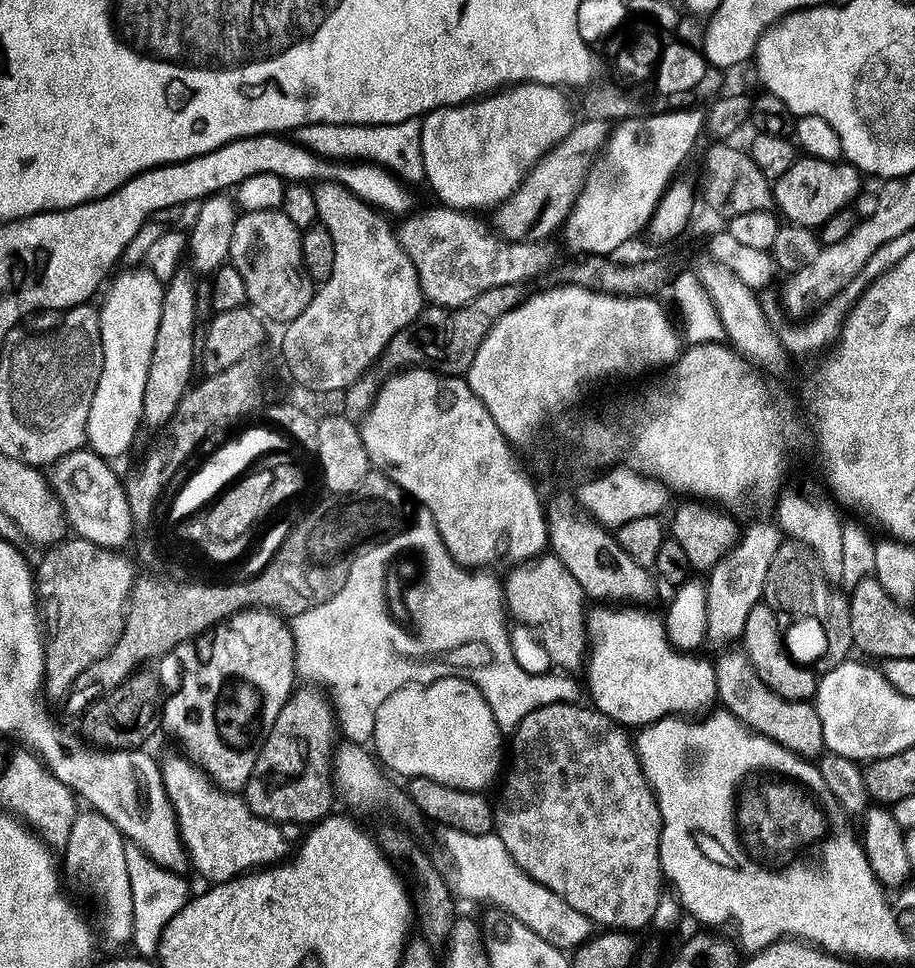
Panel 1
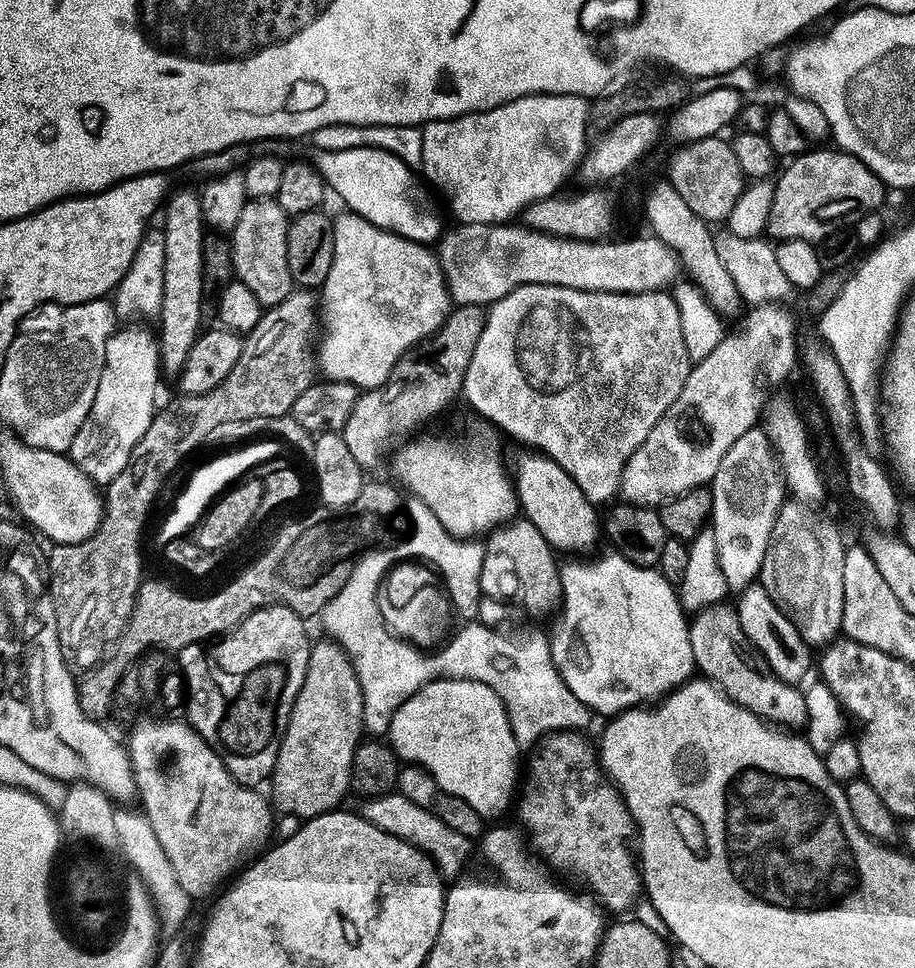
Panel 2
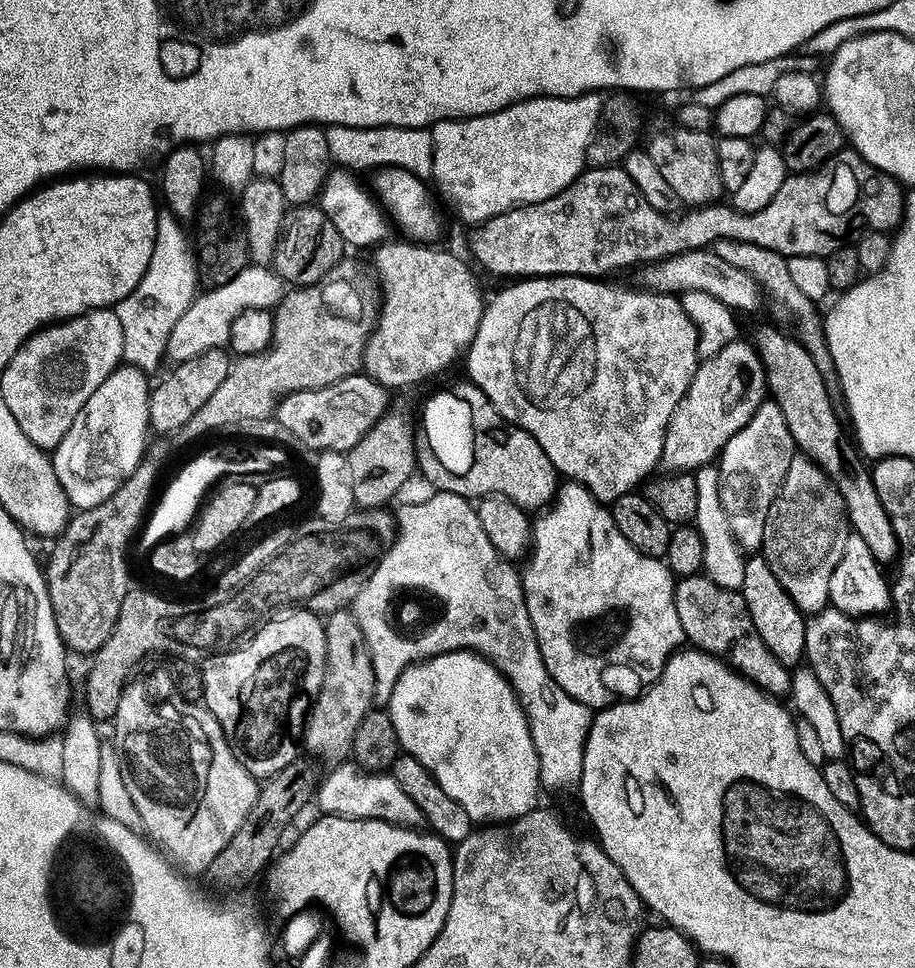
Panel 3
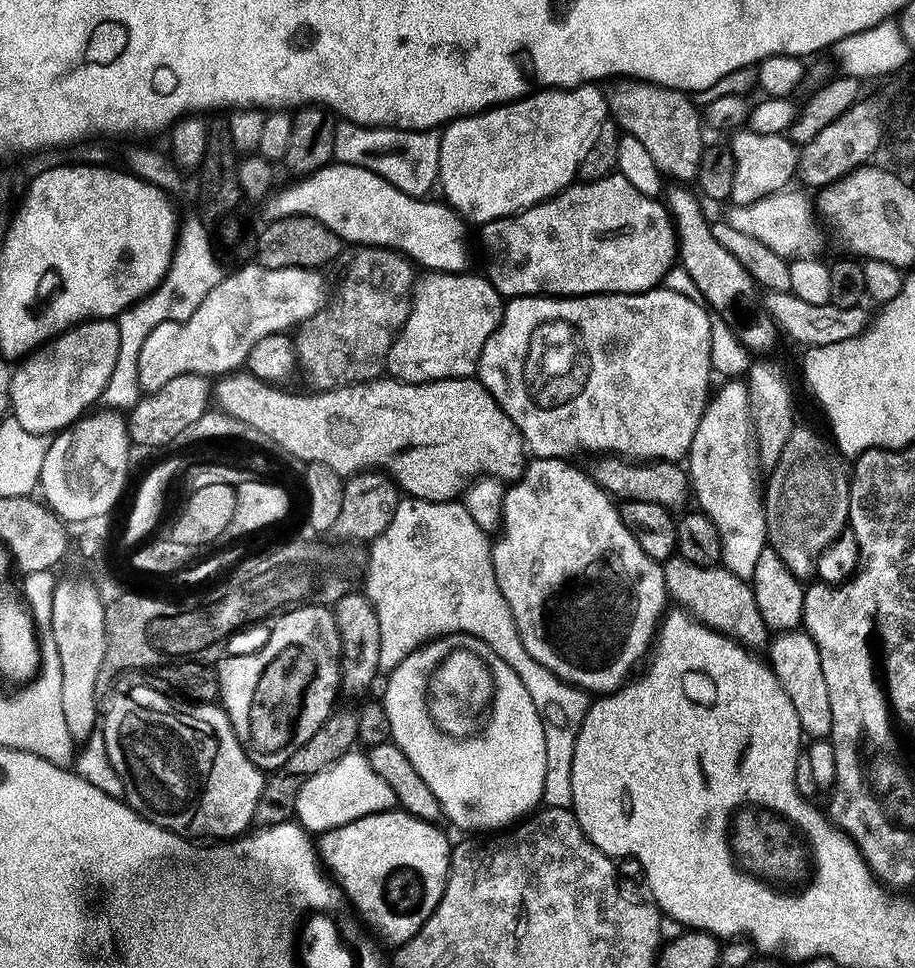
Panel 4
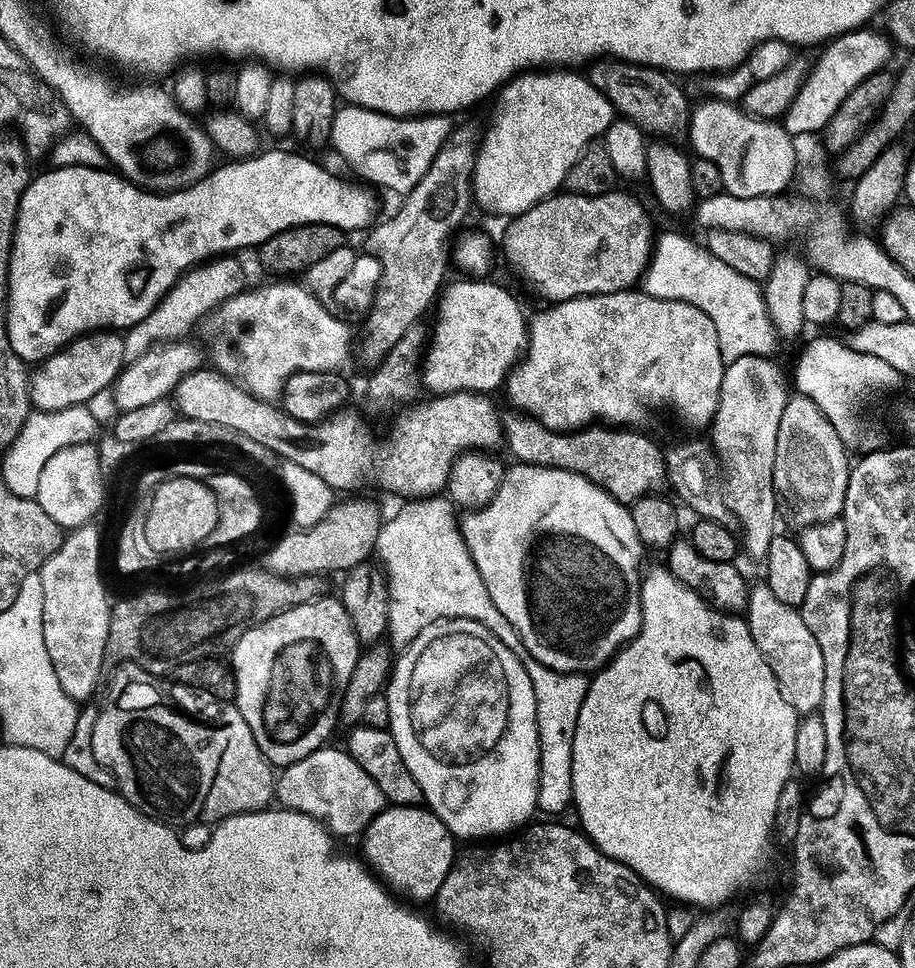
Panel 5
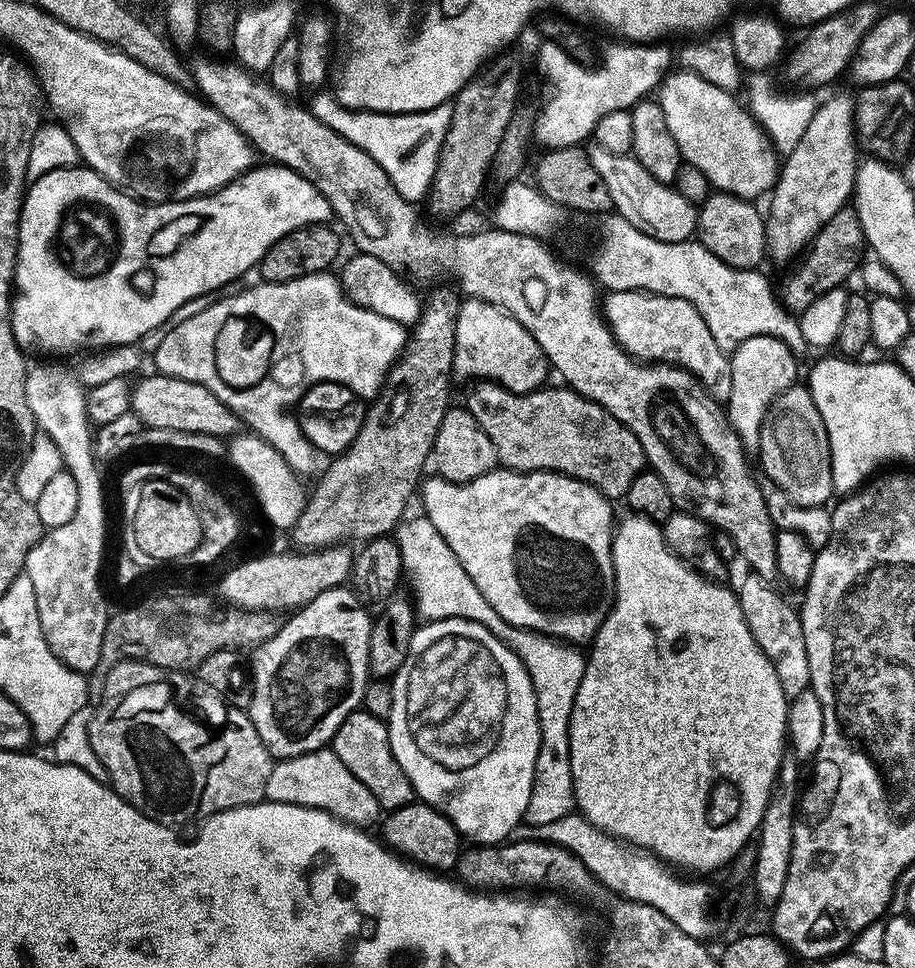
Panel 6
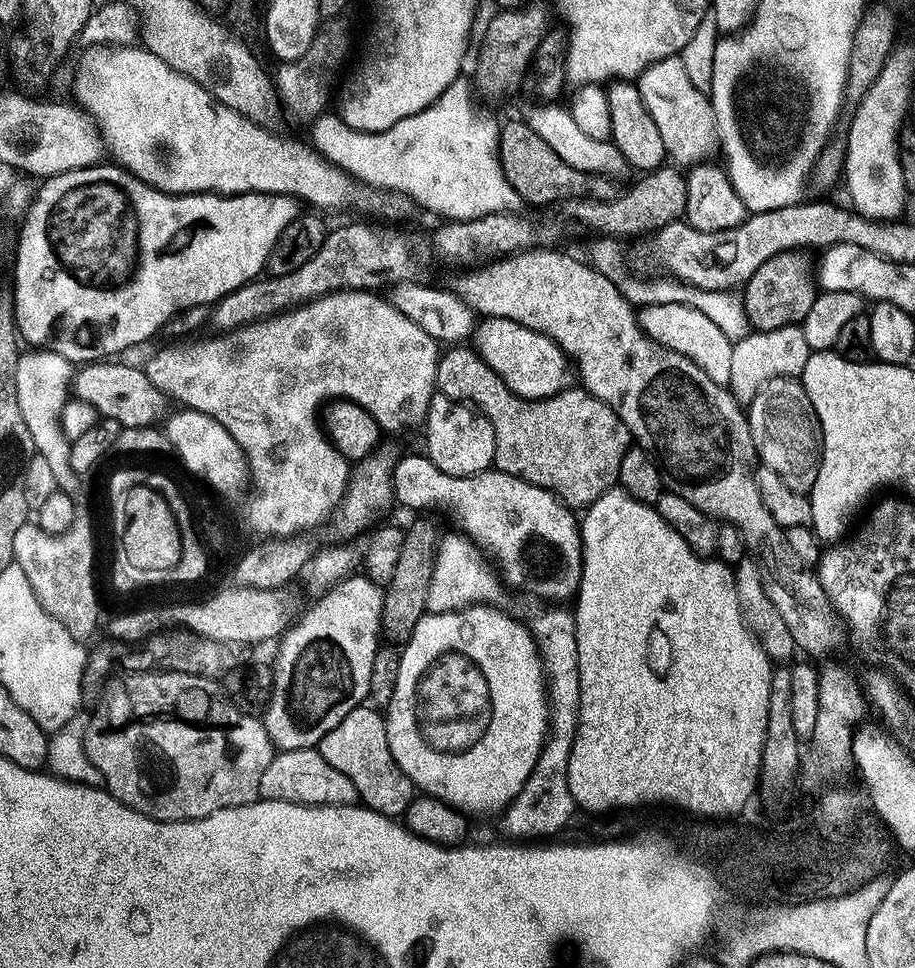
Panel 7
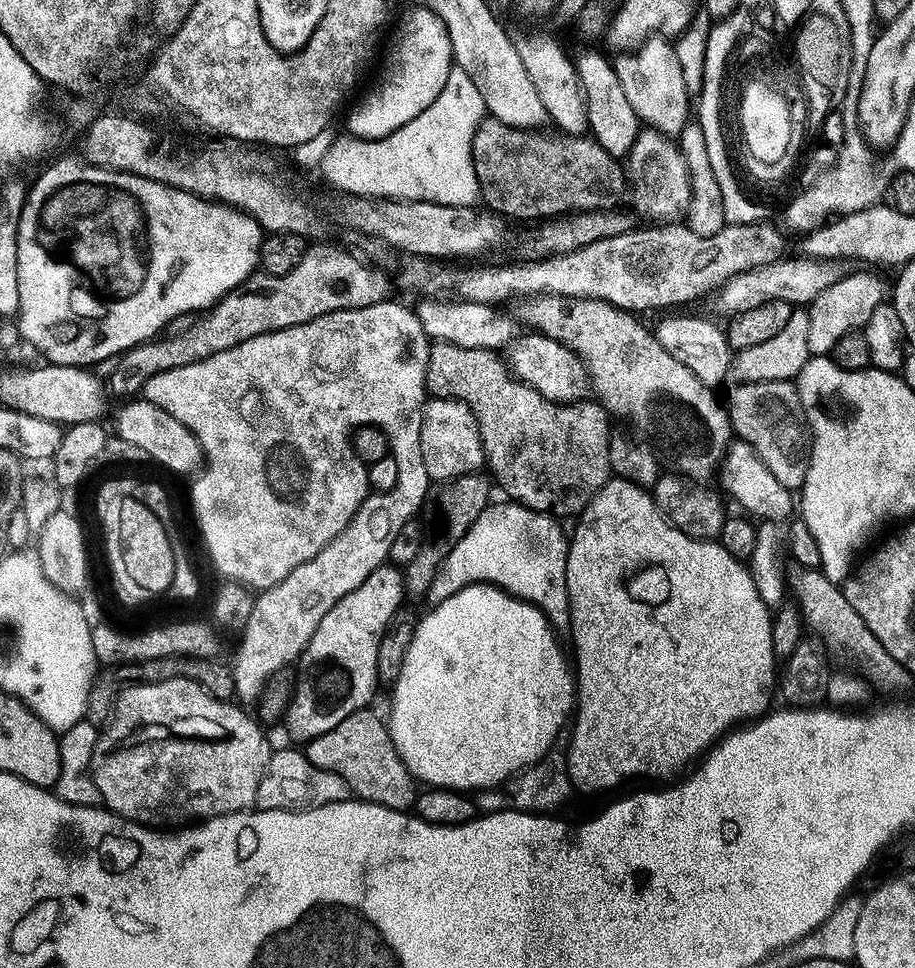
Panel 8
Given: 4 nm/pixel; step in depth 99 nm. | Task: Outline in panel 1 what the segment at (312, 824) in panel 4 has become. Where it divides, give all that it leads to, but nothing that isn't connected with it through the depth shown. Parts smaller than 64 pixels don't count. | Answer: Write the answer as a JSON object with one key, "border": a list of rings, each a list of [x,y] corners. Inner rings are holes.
{"border":[[[444,828],[441,833],[440,840],[444,843],[449,858],[452,859],[453,870],[456,871],[456,877],[451,877],[450,884],[457,897],[465,896],[468,900],[486,900],[488,902],[486,904],[493,909],[499,910],[501,913],[509,912],[518,923],[525,924],[533,932],[531,935],[535,939],[544,940],[550,946],[561,950],[575,950],[594,935],[592,920],[586,918],[586,914],[574,910],[574,906],[570,906],[570,902],[558,898],[558,894],[554,894],[554,890],[546,890],[546,886],[542,886],[542,882],[534,882],[534,878],[530,878],[530,874],[526,874],[526,870],[522,870],[522,866],[518,866],[518,862],[514,862],[514,858],[510,858],[510,850],[506,850],[506,846],[502,846],[502,838],[498,838],[495,831],[486,834],[466,834],[462,830]]]}

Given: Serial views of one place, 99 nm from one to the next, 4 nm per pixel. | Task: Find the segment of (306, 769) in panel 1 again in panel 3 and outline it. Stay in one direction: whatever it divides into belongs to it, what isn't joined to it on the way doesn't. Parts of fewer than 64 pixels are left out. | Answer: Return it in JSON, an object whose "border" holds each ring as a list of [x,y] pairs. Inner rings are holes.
{"border":[[[341,610],[327,613],[324,620],[324,633],[326,634],[326,674],[322,678],[322,690],[318,698],[312,702],[312,711],[308,713],[308,718],[304,721],[302,748],[303,751],[305,748],[309,752],[307,753],[309,757],[321,756],[328,766],[336,766],[349,759],[354,736],[358,733],[358,726],[362,725],[362,720],[374,708],[376,679],[370,650],[366,646],[362,628],[358,626],[356,616],[352,611]]]}

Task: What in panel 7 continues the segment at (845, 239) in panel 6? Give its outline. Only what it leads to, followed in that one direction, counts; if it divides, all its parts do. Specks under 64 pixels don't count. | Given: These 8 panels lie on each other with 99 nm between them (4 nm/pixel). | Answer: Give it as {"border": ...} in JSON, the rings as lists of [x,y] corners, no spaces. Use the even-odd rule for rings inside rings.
{"border":[[[799,251],[779,252],[770,262],[762,262],[742,288],[742,303],[749,329],[757,332],[778,330],[787,324],[799,325],[810,314],[818,295],[818,284]]]}

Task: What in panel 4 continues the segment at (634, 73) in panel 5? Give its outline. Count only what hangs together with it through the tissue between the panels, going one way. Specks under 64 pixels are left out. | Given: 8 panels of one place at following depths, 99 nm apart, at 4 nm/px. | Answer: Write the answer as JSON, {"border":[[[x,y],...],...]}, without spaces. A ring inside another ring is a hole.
{"border":[[[622,78],[615,84],[617,85],[611,92],[609,90],[606,99],[609,115],[616,126],[642,143],[661,175],[671,175],[678,182],[693,181],[700,168],[701,154],[706,147],[702,136],[702,118],[693,99],[676,88],[663,87],[644,80]]]}

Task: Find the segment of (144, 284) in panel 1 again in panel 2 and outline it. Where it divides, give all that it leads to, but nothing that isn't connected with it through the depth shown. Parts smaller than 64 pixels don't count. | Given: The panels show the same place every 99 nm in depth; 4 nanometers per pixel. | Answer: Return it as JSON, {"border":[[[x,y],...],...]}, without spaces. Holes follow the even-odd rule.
{"border":[[[142,328],[117,329],[108,337],[106,363],[99,379],[98,393],[86,422],[75,434],[69,459],[98,486],[106,486],[128,465],[138,442],[156,413],[156,390],[160,366],[159,343]]]}

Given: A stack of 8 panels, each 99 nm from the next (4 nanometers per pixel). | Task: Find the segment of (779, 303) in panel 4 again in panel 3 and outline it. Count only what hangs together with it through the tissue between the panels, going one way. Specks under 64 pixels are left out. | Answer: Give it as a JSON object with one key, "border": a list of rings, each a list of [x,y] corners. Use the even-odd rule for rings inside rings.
{"border":[[[696,249],[674,255],[669,259],[657,261],[655,265],[647,265],[641,272],[641,284],[645,289],[660,292],[664,295],[679,295],[694,290],[702,290],[711,297],[718,298],[723,305],[733,310],[756,311],[764,303],[762,293],[756,280],[750,278],[744,270],[731,266],[724,258],[720,258],[713,249]]]}

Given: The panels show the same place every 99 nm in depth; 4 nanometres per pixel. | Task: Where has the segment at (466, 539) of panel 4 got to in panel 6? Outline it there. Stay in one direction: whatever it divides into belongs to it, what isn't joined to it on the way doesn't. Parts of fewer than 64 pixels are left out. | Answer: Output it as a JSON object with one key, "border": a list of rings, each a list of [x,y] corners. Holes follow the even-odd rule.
{"border":[[[423,514],[417,516],[417,520],[405,519],[394,532],[395,542],[402,554],[407,583],[408,580],[412,583],[410,592],[414,597],[417,613],[425,621],[445,620],[460,616],[463,620],[478,622],[489,628],[498,639],[516,651],[518,658],[528,668],[532,685],[536,691],[536,716],[540,720],[540,749],[536,759],[530,802],[524,812],[524,820],[527,823],[550,826],[558,818],[573,812],[576,802],[572,785],[572,767],[570,766],[570,718],[574,710],[578,686],[582,686],[582,674],[588,665],[585,653],[583,651],[580,653],[579,647],[565,641],[554,640],[551,636],[544,636],[540,632],[532,632],[528,628],[519,628],[506,622],[506,618],[502,618],[498,614],[498,610],[494,610],[494,606],[490,606],[490,602],[486,602],[486,598],[482,598],[482,594],[478,590],[478,586],[474,586],[470,574],[466,574],[466,570],[462,570],[462,562],[458,562],[458,558],[454,558],[454,550],[450,550],[450,546],[446,546],[446,538],[442,538],[442,534],[438,534],[438,530],[434,530],[434,526],[428,521],[427,516]]]}

